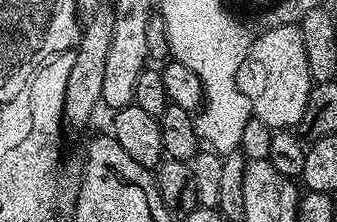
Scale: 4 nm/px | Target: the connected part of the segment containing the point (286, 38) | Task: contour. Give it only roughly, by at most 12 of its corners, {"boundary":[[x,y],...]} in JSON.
{"boundary":[[297,25],[258,34],[238,69],[252,116],[302,122],[312,84]]}

